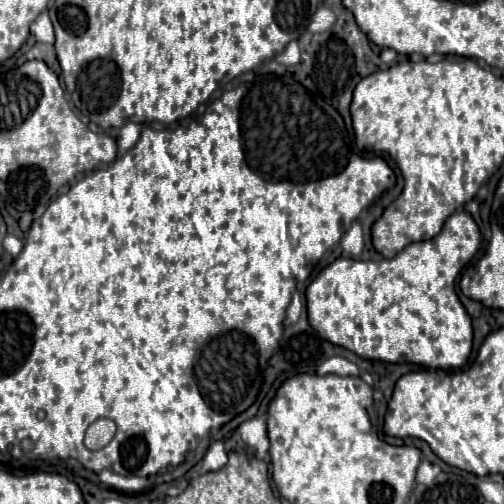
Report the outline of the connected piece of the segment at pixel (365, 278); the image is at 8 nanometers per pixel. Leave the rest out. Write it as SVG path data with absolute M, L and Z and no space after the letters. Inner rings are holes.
M455 212L443 226L441 234L433 240L413 242L391 260L353 260L337 258L331 266L319 272L319 276L307 288L307 312L309 324L323 338L337 346L343 346L367 360L383 362L411 362L425 368L453 370L463 368L471 356L473 328L471 318L455 292L455 280L463 266L479 252L481 234L467 212Z

